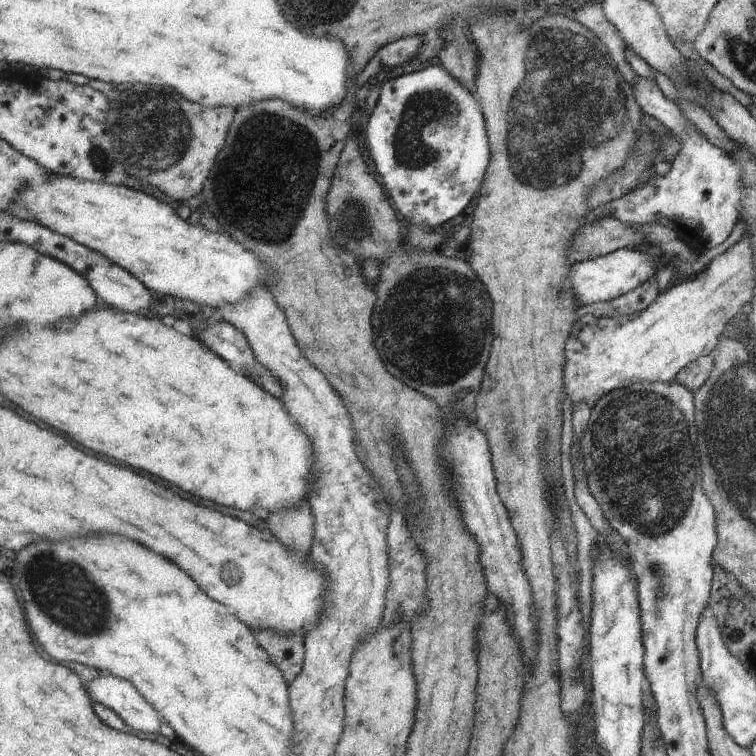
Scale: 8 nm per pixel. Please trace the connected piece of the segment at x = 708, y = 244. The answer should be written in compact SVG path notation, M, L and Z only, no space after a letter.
M635 74L635 82L625 84L625 90L635 96L635 102L645 114L659 120L669 134L675 136L681 148L673 160L655 174L653 180L645 180L639 188L631 190L619 200L611 200L609 204L595 208L597 216L603 218L611 214L611 218L621 220L623 224L637 226L657 222L661 228L673 230L685 246L699 254L719 246L739 222L739 204L743 196L739 166L727 152L711 146L703 138L703 134L685 118L681 108L661 94L659 84L655 84L653 78L641 78Z

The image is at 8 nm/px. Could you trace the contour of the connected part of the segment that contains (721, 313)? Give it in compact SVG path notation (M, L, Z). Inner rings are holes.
M743 236L737 244L725 250L721 256L715 256L709 266L701 274L691 280L685 280L665 294L657 296L653 304L649 304L643 312L635 312L629 316L613 316L613 318L593 318L591 314L581 316L573 322L573 328L565 340L565 364L563 364L563 392L565 400L571 402L571 408L577 404L595 406L605 394L613 390L627 388L631 384L657 384L671 382L675 376L697 358L709 356L721 338L721 330L733 318L739 318L739 308L753 298L753 262L751 262L751 244L749 236Z

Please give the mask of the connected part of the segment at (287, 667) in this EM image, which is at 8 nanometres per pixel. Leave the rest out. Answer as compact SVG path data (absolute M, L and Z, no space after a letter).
M259 632L257 636L259 644L263 644L263 648L273 656L273 662L279 666L287 682L293 684L303 674L307 660L307 644L303 642L303 636L279 636L275 632Z

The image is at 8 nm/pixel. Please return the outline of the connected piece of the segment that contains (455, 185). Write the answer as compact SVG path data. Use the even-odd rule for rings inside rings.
M429 66L421 72L405 74L383 84L381 96L373 114L365 124L365 144L371 160L377 166L377 174L387 184L395 208L401 212L409 226L417 226L421 232L445 224L469 204L483 184L489 164L489 140L483 126L483 114L477 110L477 100L459 84L443 66Z

